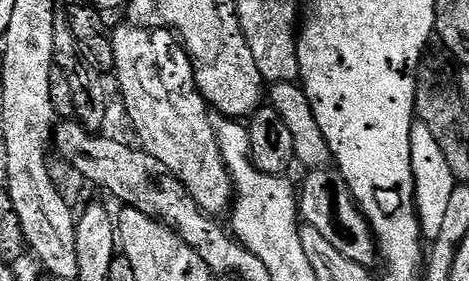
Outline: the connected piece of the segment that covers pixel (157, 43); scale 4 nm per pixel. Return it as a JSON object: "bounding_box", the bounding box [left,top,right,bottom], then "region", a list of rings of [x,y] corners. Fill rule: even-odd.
{"bounding_box":[111,22,233,217],"region":[[[123,22],[119,29],[111,32],[111,41],[115,59],[113,72],[119,75],[119,92],[123,95],[127,116],[139,135],[138,143],[143,151],[165,162],[165,166],[183,183],[185,190],[189,190],[197,206],[201,206],[207,215],[218,217],[219,212],[226,213],[233,204],[231,175],[227,172],[221,146],[217,142],[216,121],[211,120],[212,109],[202,94],[197,69],[180,37],[170,27],[140,28],[130,22]]]}

